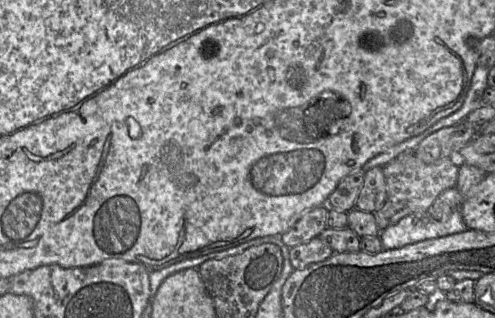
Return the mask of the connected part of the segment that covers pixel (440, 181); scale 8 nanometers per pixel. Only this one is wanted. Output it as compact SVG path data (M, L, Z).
M406 150L382 167L387 199L405 201L412 211L411 214L428 212L441 192L456 187L459 163L456 157L448 157L427 164L419 160L413 150Z

